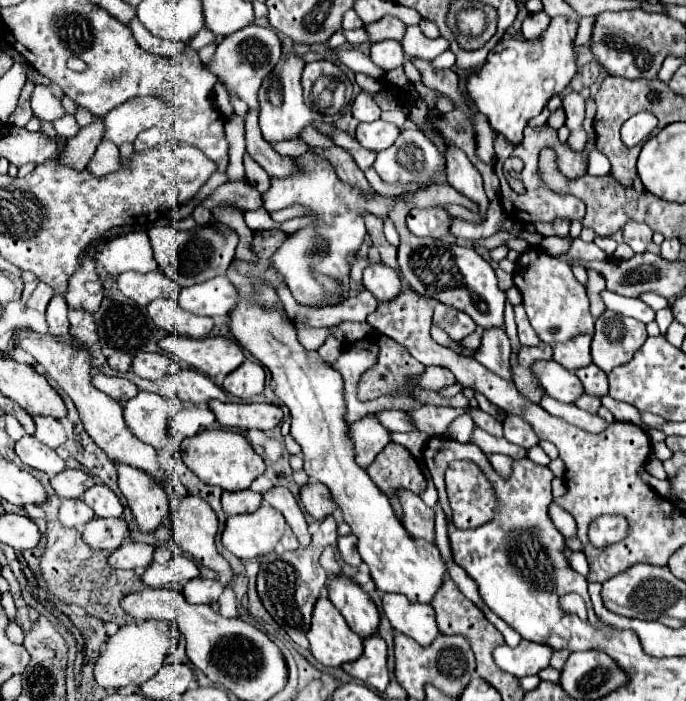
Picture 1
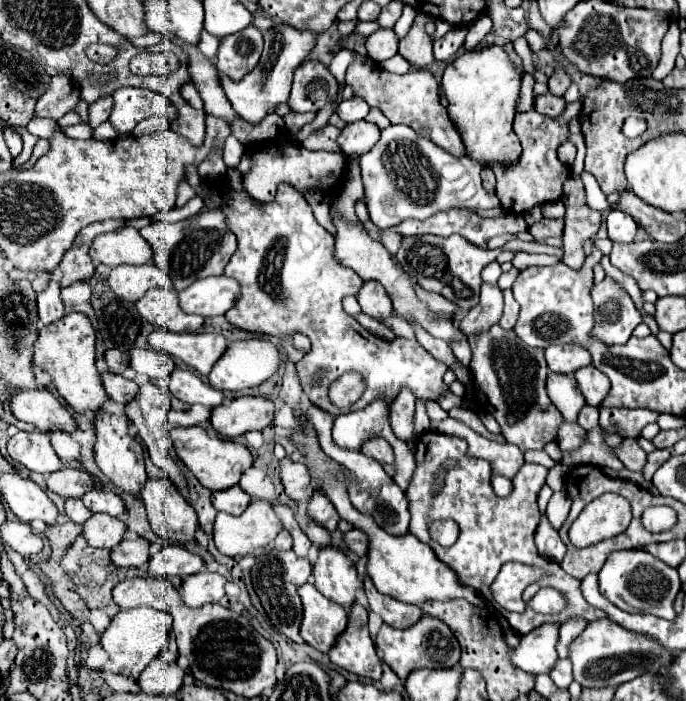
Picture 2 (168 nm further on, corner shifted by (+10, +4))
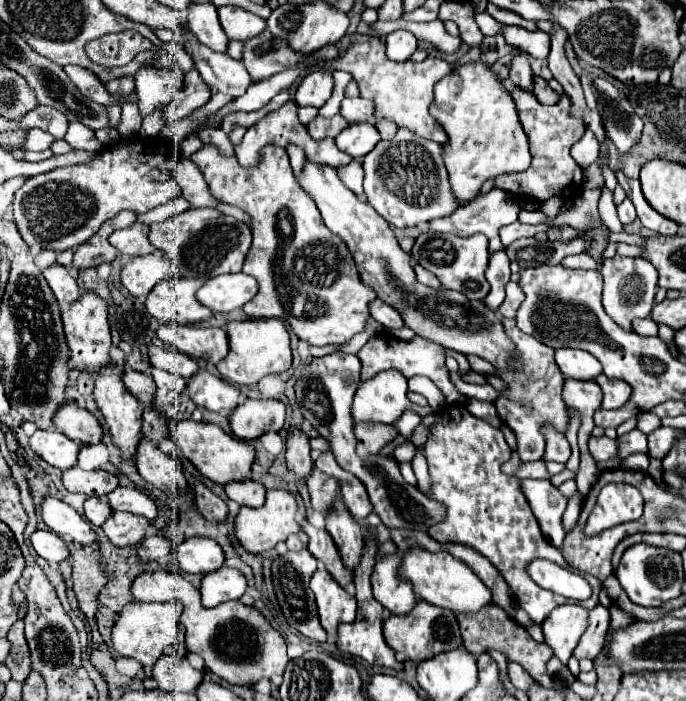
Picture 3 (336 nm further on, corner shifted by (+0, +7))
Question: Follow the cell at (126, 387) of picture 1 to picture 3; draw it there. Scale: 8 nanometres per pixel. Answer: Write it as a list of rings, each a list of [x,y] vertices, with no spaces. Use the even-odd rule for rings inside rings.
[[[127,369],[125,375],[123,375],[123,383],[143,405],[151,405],[157,385],[149,375],[133,371],[133,369]]]

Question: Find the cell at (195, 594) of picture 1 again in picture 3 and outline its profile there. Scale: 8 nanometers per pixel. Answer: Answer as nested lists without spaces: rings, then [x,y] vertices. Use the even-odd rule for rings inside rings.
[[[221,567],[211,575],[205,575],[201,581],[201,597],[205,607],[215,607],[219,603],[241,599],[247,589],[247,579],[239,569]]]

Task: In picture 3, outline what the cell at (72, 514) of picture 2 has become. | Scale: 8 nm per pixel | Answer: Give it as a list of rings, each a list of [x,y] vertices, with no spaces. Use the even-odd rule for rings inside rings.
[[[89,497],[89,499],[85,501],[85,517],[87,517],[87,521],[93,523],[93,525],[103,525],[111,513],[113,513],[111,505],[107,505],[103,499]]]

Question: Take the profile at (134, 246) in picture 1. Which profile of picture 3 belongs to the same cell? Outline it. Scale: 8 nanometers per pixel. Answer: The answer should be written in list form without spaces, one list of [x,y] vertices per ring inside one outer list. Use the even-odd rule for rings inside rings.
[[[135,221],[133,225],[115,231],[115,233],[109,237],[109,241],[111,241],[111,245],[115,245],[115,249],[117,249],[121,255],[129,255],[129,257],[149,255],[149,253],[155,251],[155,247],[149,243],[147,233],[149,233],[149,227],[147,227],[145,223]]]

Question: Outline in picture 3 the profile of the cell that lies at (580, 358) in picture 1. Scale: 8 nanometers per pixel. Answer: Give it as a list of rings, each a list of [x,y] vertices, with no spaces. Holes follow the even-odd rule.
[[[555,349],[555,361],[561,373],[569,379],[589,381],[603,373],[599,361],[581,349]]]

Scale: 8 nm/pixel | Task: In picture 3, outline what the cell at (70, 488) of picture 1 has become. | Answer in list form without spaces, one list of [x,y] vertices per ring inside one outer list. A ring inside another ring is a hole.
[[[73,467],[63,471],[63,485],[71,493],[105,497],[119,485],[119,479],[109,471],[83,471],[79,467]]]

